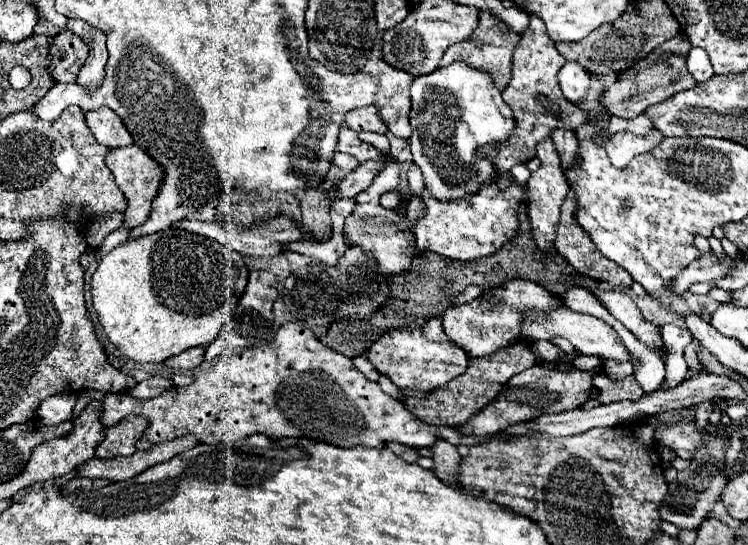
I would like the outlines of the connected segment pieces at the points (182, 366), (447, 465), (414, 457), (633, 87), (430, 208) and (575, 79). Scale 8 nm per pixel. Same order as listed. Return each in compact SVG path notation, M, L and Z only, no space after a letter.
M196 347L196 359L194 359L194 353L192 349L180 353L180 355L174 355L170 359L166 359L166 367L170 369L180 369L180 371L186 371L186 369L196 369L200 367L200 363L204 361L204 347Z
M438 439L438 443L432 447L434 451L434 473L448 485L460 487L456 483L456 471L460 471L460 453L454 445L446 443L444 439Z
M392 445L392 449L394 449L404 461L408 461L408 463L416 463L416 461L420 459L418 451L412 449L412 447L406 447L406 445Z
M684 33L668 39L656 51L652 51L652 55L638 59L632 67L628 67L628 71L620 71L616 75L618 77L616 83L602 91L600 105L610 115L616 115L622 119L634 119L652 103L660 103L678 91L686 91L686 89L696 87L696 79L690 75L690 71L684 63L684 55L688 55L690 49L692 49L692 45L688 43L688 37Z
M496 181L484 183L474 195L450 201L436 199L428 189L424 189L422 201L426 211L420 219L416 219L416 245L420 251L432 251L456 261L476 261L492 255L518 233L518 207L526 203L526 199L526 189L522 189L518 183L512 183L504 191L498 189Z
M576 61L564 63L564 67L560 69L560 75L558 75L558 81L560 81L560 87L562 87L566 99L572 103L578 103L588 95L590 75Z

